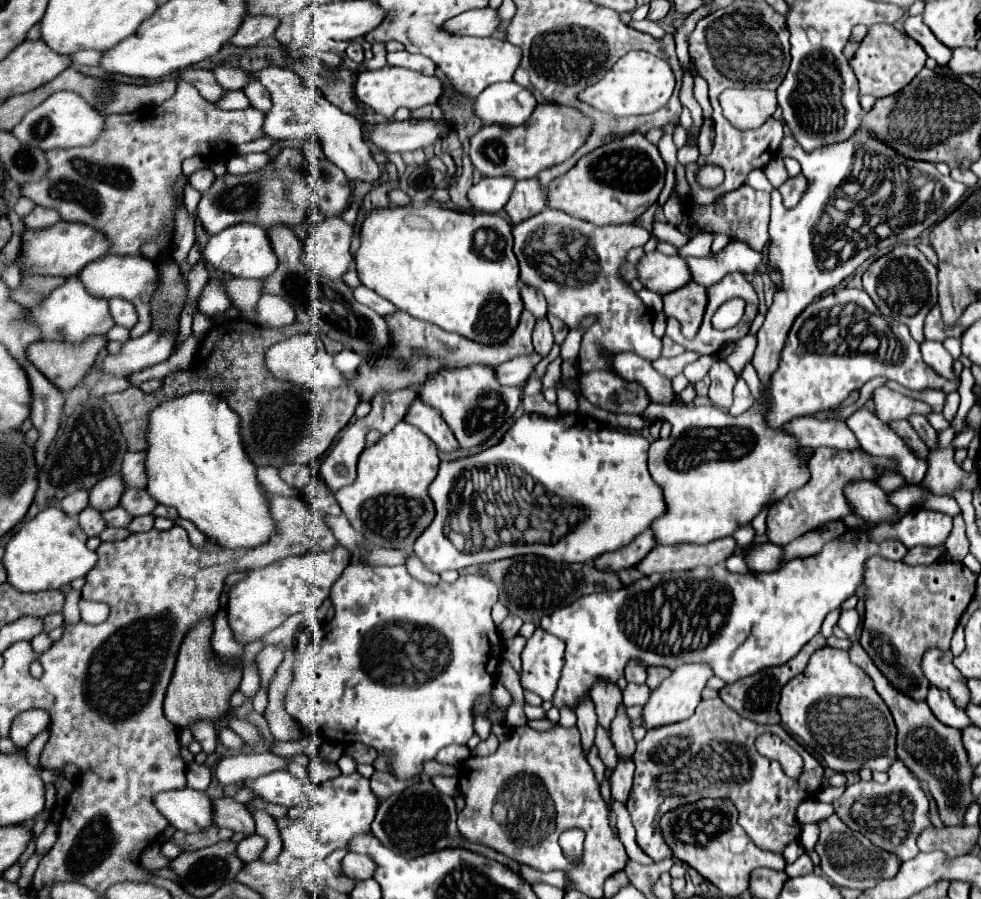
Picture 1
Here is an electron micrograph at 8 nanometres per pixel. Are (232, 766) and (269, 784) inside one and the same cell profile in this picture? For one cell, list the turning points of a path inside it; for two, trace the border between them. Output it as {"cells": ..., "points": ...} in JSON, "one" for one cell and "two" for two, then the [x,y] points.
{"cells":"two","points":[[245,786],[246,783],[258,777],[287,768]]}

